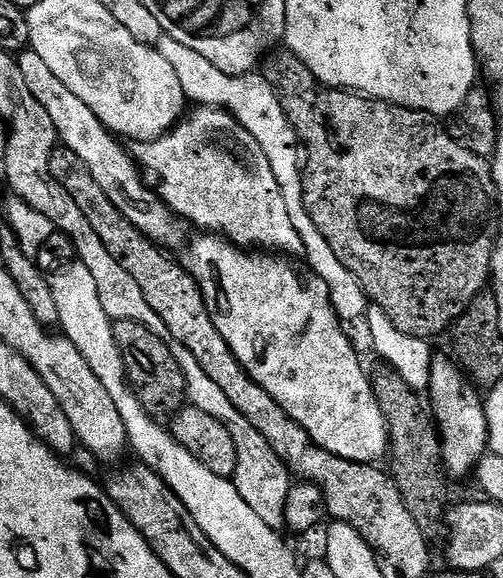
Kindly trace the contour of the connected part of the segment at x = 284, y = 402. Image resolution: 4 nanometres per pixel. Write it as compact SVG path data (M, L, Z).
M27 50L17 57L17 62L28 90L32 90L32 98L36 98L36 102L48 110L48 118L52 118L52 126L58 132L59 141L68 150L75 152L84 161L84 166L88 166L88 170L92 170L92 178L96 178L100 190L112 198L112 206L116 206L116 210L120 210L120 214L124 214L124 218L132 222L136 230L143 232L163 249L183 247L180 263L198 283L216 330L220 330L224 342L228 342L246 375L268 390L268 394L276 398L281 408L296 422L300 422L300 426L308 430L311 440L324 450L352 462L377 465L378 459L387 455L390 435L386 432L384 414L380 414L369 375L365 371L362 373L358 352L350 345L342 329L345 328L343 321L339 320L334 307L330 305L330 291L326 283L309 271L297 272L286 261L289 259L243 250L217 234L194 234L198 236L192 237L186 244L187 225L171 212L158 193L146 183L142 169L134 163L133 155L121 148L123 145L119 137L109 132L100 118L96 118L96 114L92 114L92 110L88 110L88 106L84 106L84 102L80 102L80 98L76 98L76 94L72 94L72 90L68 90L60 78L56 78L56 74L52 74L40 54Z

